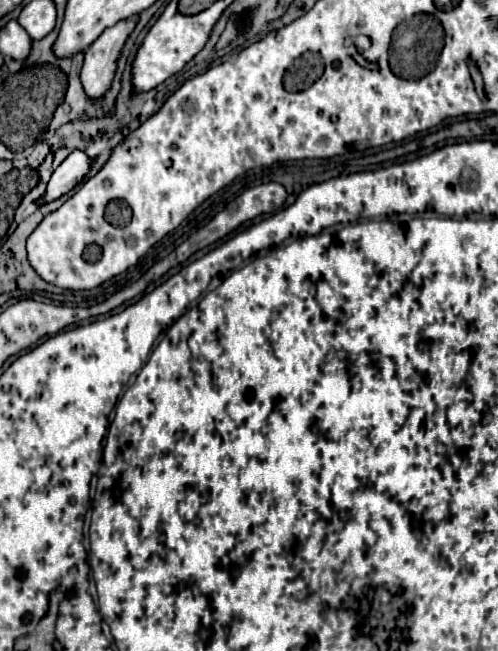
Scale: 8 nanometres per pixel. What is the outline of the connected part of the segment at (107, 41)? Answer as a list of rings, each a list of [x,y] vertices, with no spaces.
[[[124,19],[116,23],[114,27],[106,29],[88,49],[84,57],[84,67],[80,73],[82,85],[90,97],[102,97],[114,77],[116,71],[116,59],[132,33],[136,21],[134,19]]]

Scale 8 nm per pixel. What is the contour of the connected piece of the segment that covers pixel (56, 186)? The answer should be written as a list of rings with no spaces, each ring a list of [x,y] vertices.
[[[82,151],[70,153],[62,161],[62,165],[52,173],[52,177],[50,177],[50,181],[46,185],[46,193],[38,199],[38,205],[46,205],[46,203],[62,197],[70,189],[74,189],[84,179],[84,175],[88,173],[90,161],[92,159]]]

